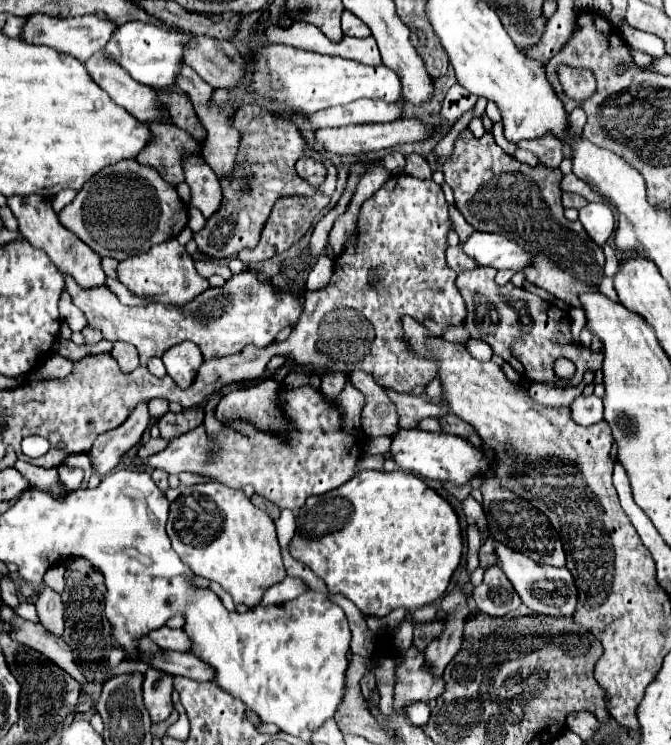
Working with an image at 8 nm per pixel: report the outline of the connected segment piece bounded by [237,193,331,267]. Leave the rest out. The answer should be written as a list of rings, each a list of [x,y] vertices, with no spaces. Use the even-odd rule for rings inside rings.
[[[315,193],[313,197],[299,197],[299,195],[295,195],[295,197],[279,197],[279,201],[275,201],[273,211],[271,211],[271,215],[267,219],[267,225],[265,225],[265,229],[261,233],[259,245],[255,249],[251,249],[251,251],[241,251],[237,257],[247,267],[251,267],[251,265],[255,265],[259,261],[265,261],[265,259],[271,259],[275,255],[285,253],[293,243],[297,243],[309,231],[313,219],[329,205],[329,201],[331,201],[331,197],[321,195],[321,193]]]

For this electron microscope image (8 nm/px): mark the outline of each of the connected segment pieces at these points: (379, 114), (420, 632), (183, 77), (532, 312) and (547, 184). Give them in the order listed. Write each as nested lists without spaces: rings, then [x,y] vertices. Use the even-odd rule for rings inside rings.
[[[359,99],[347,105],[337,105],[311,115],[311,123],[321,127],[343,127],[343,125],[367,125],[367,123],[391,123],[403,117],[403,105]]]
[[[431,621],[431,623],[417,623],[415,625],[415,645],[417,649],[425,649],[427,643],[433,637],[439,637],[443,633],[443,621]]]
[[[181,65],[181,71],[177,75],[177,87],[191,97],[195,113],[201,119],[203,127],[207,129],[207,139],[205,139],[205,151],[207,151],[205,161],[207,161],[207,165],[215,171],[215,175],[219,179],[231,177],[231,169],[235,169],[235,153],[239,149],[239,131],[231,125],[231,121],[237,113],[235,103],[227,103],[227,101],[221,105],[215,103],[213,101],[213,87],[207,85],[189,65]]]
[[[477,267],[473,271],[463,271],[457,275],[457,287],[467,303],[467,319],[463,327],[473,339],[481,339],[491,345],[493,353],[503,357],[523,379],[537,383],[555,385],[579,385],[587,369],[601,369],[603,353],[583,347],[571,337],[571,317],[567,311],[543,301],[535,293],[515,287],[511,281],[507,285],[495,283],[495,269]],[[565,357],[575,363],[573,383],[569,379],[559,379],[553,371],[553,363]]]
[[[469,129],[461,131],[461,135],[455,139],[455,147],[451,155],[445,159],[441,167],[447,185],[455,193],[455,205],[461,211],[461,215],[471,223],[477,231],[489,231],[489,233],[499,233],[507,239],[513,239],[519,243],[523,249],[535,255],[535,265],[527,267],[525,275],[527,281],[535,283],[537,287],[549,291],[557,299],[567,301],[571,307],[581,307],[579,295],[585,291],[599,291],[601,279],[603,279],[603,249],[599,249],[585,233],[579,221],[567,221],[563,215],[563,205],[561,205],[561,171],[559,169],[547,169],[543,165],[539,167],[529,167],[515,157],[507,155],[501,147],[495,145],[493,135],[485,133],[481,139],[475,139]]]

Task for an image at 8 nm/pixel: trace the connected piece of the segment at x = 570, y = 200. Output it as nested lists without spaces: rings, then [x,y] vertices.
[[[563,193],[563,205],[565,207],[575,207],[575,209],[581,209],[587,205],[587,199],[581,197],[579,193]]]

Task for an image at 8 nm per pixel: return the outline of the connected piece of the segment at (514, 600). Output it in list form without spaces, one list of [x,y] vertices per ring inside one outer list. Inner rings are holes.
[[[493,565],[485,571],[483,583],[473,589],[473,599],[479,611],[491,617],[503,617],[521,605],[519,595],[499,565]]]

